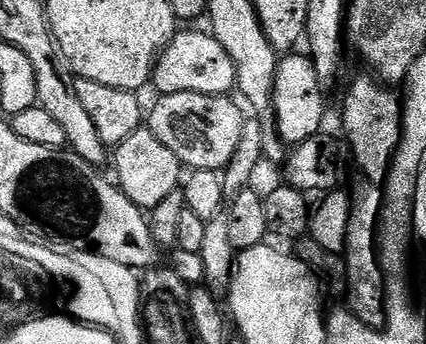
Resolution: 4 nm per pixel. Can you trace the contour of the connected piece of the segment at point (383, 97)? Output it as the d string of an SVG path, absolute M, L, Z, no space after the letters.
M364 73L349 87L345 95L345 108L341 111L341 123L345 126L345 139L349 142L349 151L357 162L357 167L362 171L364 178L374 185L386 182L388 169L397 153L397 146L401 143L401 113L403 103L400 98L392 95L386 84L378 81L372 74Z

